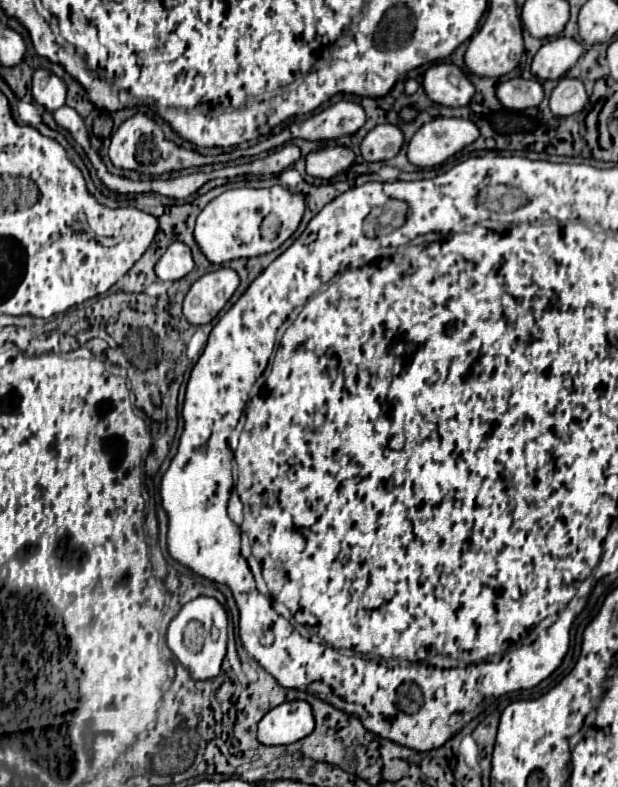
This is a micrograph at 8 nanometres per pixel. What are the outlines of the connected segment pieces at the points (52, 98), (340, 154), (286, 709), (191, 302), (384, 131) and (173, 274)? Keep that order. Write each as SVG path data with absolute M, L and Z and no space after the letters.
M36 70L32 80L32 96L46 112L56 112L64 106L66 84L48 70Z
M328 146L306 156L306 172L320 180L330 180L350 168L354 152L346 146Z
M302 700L284 702L258 722L258 742L266 746L286 746L302 740L314 730L312 708Z
M220 268L198 278L184 298L186 320L194 326L212 322L236 292L238 284L238 274L230 268Z
M380 124L372 128L360 144L366 162L384 162L394 158L404 144L402 130L394 124Z
M174 242L158 260L154 272L160 280L174 282L174 280L184 278L192 268L194 268L194 260L192 260L190 248L184 242Z

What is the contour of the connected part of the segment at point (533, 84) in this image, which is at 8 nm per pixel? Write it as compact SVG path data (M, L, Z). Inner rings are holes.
M512 78L498 84L496 96L502 102L502 106L508 110L528 110L536 108L542 102L544 90L538 80Z

